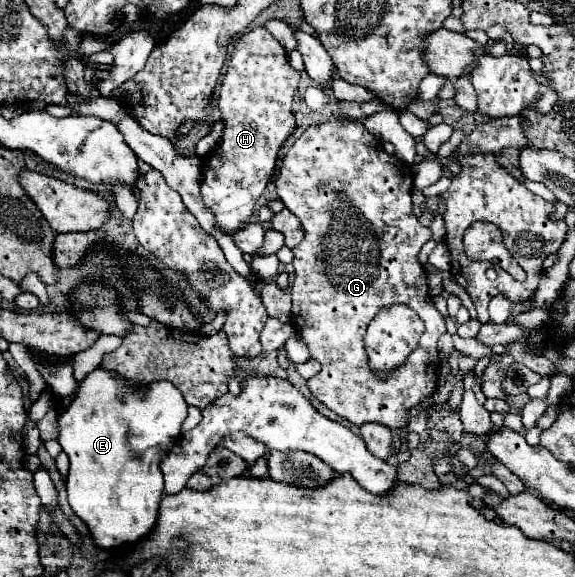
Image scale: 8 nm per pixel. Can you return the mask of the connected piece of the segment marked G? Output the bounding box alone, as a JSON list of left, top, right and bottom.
[276,116,446,430]

